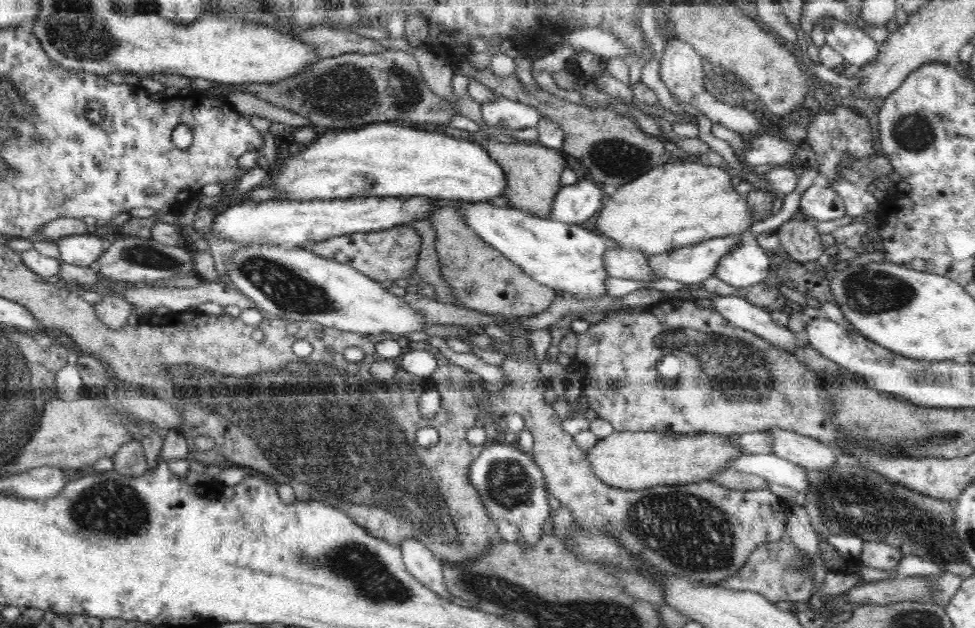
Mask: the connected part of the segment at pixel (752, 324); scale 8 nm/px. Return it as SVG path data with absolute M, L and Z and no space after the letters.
M716 295L712 299L712 304L713 308L724 318L736 324L739 328L768 340L776 347L784 350L796 350L798 347L805 345L798 338L798 334L790 332L787 327L778 326L767 310L748 302L744 298L736 295Z

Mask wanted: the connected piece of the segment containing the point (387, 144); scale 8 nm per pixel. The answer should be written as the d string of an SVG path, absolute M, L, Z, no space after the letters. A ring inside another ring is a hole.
M396 122L392 123L372 123L364 127L356 129L345 130L344 132L327 132L321 133L319 137L311 142L309 145L297 148L293 151L287 159L282 162L278 160L277 167L279 171L274 175L268 175L263 183L268 186L273 186L279 191L279 197L273 200L288 200L289 202L310 202L310 200L334 200L334 199L354 199L358 197L390 197L390 196L422 196L428 197L428 199L444 199L444 200L463 200L473 203L479 203L480 201L488 201L497 196L503 196L507 190L508 181L504 177L504 171L502 167L490 157L488 151L482 145L472 143L464 139L456 139L452 136L435 131L425 131L414 129L412 127L406 127L406 125L398 125Z

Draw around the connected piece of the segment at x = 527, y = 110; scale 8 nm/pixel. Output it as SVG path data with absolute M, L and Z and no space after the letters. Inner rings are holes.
M502 96L494 102L482 103L481 112L484 125L496 126L498 129L504 126L514 130L536 127L541 115L534 107Z

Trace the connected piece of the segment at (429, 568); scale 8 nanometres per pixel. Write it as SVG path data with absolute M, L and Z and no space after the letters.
M414 537L403 538L399 544L401 555L408 572L412 574L417 581L426 585L432 592L448 600L458 601L449 594L443 581L443 563L438 560L426 548L426 545L420 539Z

